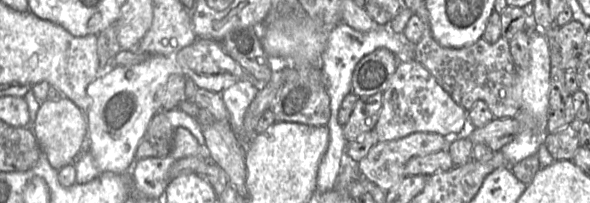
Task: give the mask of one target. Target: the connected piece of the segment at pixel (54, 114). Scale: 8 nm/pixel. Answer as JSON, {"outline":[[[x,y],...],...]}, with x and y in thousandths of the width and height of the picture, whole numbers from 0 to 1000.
{"outline":[[[112,478],[97,498],[76,493],[66,527],[53,635],[85,813],[100,842],[108,818],[124,808],[134,768],[147,685],[147,581],[144,557]]]}

